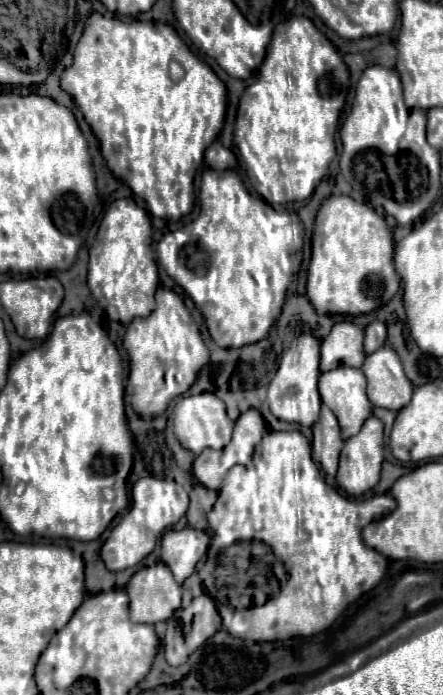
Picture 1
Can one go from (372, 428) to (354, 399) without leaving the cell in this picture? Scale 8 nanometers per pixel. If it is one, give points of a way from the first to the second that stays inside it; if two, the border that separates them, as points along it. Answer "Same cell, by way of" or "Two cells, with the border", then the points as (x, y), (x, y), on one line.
Two cells, with the border (345, 441), (359, 433), (359, 431), (362, 429), (363, 423), (365, 423), (365, 421), (372, 414)

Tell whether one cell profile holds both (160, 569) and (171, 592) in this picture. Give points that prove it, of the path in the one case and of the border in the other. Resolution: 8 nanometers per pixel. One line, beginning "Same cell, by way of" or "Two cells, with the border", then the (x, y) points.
Same cell, by way of (167, 580)

